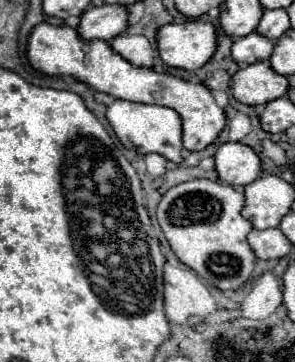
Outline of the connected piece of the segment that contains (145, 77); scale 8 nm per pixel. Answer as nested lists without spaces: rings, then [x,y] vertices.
[[[47,22],[37,24],[29,36],[25,54],[29,64],[43,74],[73,76],[93,90],[99,90],[113,98],[173,108],[181,116],[183,148],[187,148],[189,152],[205,150],[225,126],[223,110],[215,104],[211,90],[203,84],[191,84],[171,74],[157,74],[151,68],[135,68],[125,58],[115,54],[105,40],[81,40],[75,28],[51,26]]]

